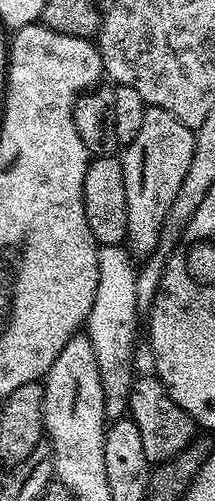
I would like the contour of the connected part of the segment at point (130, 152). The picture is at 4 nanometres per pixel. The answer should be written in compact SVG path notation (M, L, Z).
M146 108L143 127L130 145L124 146L125 157L120 158L123 167L123 183L127 187L127 248L134 258L144 259L155 251L159 243L159 231L171 202L179 192L187 167L195 151L195 133L171 111Z

